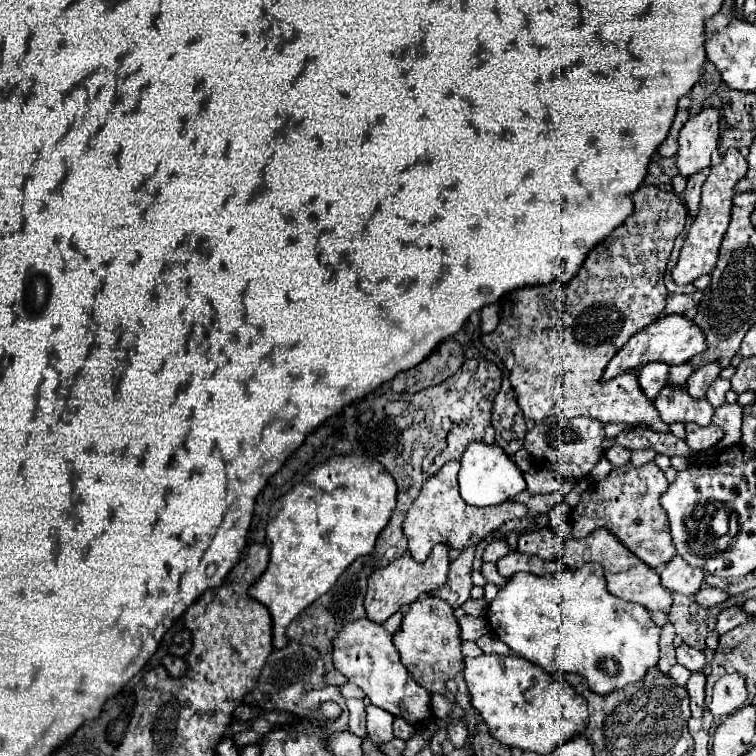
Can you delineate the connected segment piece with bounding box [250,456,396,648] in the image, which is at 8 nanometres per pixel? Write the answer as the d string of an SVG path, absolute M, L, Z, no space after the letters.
M338 456L328 460L272 504L266 528L268 540L272 542L270 564L250 588L250 596L262 602L272 614L274 648L288 644L286 630L302 610L326 594L358 556L374 550L376 538L388 524L394 508L394 478L382 464L364 456Z

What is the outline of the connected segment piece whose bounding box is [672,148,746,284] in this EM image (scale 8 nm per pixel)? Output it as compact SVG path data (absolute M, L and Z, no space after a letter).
M728 148L726 154L710 168L710 174L702 186L702 198L700 198L700 210L690 226L690 232L684 240L684 246L680 250L680 258L676 268L672 270L672 278L676 284L692 284L702 274L710 274L718 262L718 250L722 244L722 236L726 234L726 228L730 224L730 208L732 208L732 196L734 186L738 180L746 176L746 158L736 148Z

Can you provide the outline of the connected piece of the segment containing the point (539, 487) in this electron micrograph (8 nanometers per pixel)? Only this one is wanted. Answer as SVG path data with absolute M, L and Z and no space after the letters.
M532 468L524 474L526 490L530 494L548 494L562 488L564 478L558 472L552 472L550 468Z

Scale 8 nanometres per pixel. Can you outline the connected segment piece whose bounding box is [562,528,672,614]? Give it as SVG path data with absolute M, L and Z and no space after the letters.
M596 528L592 532L592 536L586 536L582 540L576 540L576 538L566 540L562 562L568 568L580 568L582 562L598 562L604 568L604 576L608 580L608 590L614 596L622 596L628 602L642 604L650 612L662 610L662 612L668 614L668 608L672 604L672 596L660 584L660 576L652 568L648 568L648 564L638 560L628 548L624 548L624 544L620 544L620 540L612 532L606 532L604 528Z

